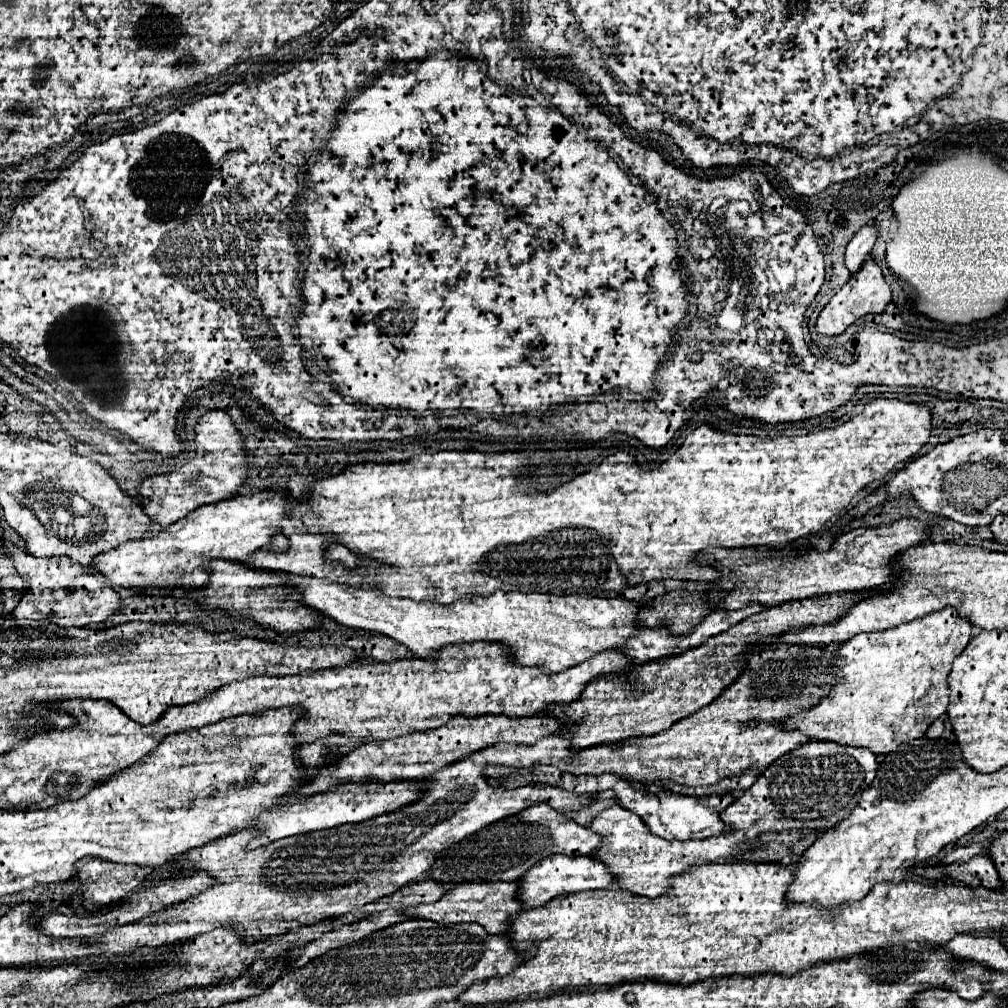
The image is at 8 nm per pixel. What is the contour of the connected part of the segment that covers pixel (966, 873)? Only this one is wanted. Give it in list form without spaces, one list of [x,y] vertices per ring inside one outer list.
[[[978,853],[966,863],[950,863],[950,865],[934,865],[926,867],[926,879],[952,879],[960,881],[968,887],[988,887],[988,889],[998,889],[1002,881],[998,881],[998,871],[994,869],[994,861],[990,861],[988,853]]]

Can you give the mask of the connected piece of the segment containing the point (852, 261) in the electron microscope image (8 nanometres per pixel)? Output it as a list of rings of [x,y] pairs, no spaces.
[[[866,225],[848,243],[848,247],[846,247],[846,267],[852,273],[858,273],[858,269],[868,259],[870,251],[872,251],[872,245],[876,243],[876,237],[878,237],[878,231],[874,227]]]

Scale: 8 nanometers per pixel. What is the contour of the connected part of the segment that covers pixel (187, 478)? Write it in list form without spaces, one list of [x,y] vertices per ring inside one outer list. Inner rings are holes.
[[[208,411],[200,417],[196,425],[196,455],[182,465],[178,471],[168,475],[148,477],[142,481],[142,505],[144,513],[160,527],[176,523],[194,511],[194,503],[210,503],[210,499],[228,499],[234,497],[236,489],[246,481],[246,455],[242,449],[242,437],[232,425],[230,417],[224,411]]]

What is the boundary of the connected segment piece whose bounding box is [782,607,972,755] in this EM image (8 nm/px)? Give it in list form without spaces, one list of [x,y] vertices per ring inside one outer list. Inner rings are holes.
[[[948,607],[888,631],[854,635],[850,641],[838,647],[834,663],[828,665],[836,677],[830,693],[822,697],[812,709],[784,717],[782,727],[786,731],[798,729],[806,733],[810,741],[834,741],[838,745],[864,747],[876,755],[890,753],[902,743],[924,737],[926,729],[946,713],[950,701],[950,687],[946,683],[946,677],[950,673],[952,661],[966,649],[970,631],[970,621],[962,619],[958,613],[954,613],[952,607]]]

